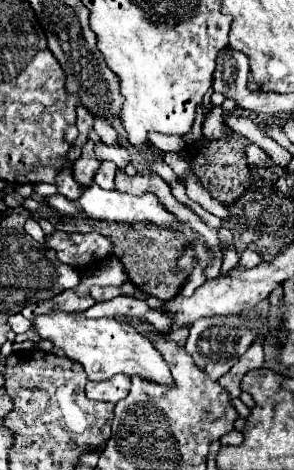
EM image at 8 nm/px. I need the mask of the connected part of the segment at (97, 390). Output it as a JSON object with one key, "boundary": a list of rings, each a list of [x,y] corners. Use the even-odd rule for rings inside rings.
{"boundary":[[[114,375],[112,379],[106,379],[104,383],[88,383],[86,385],[86,397],[94,401],[110,401],[118,403],[124,399],[130,391],[130,379],[128,375]]]}

